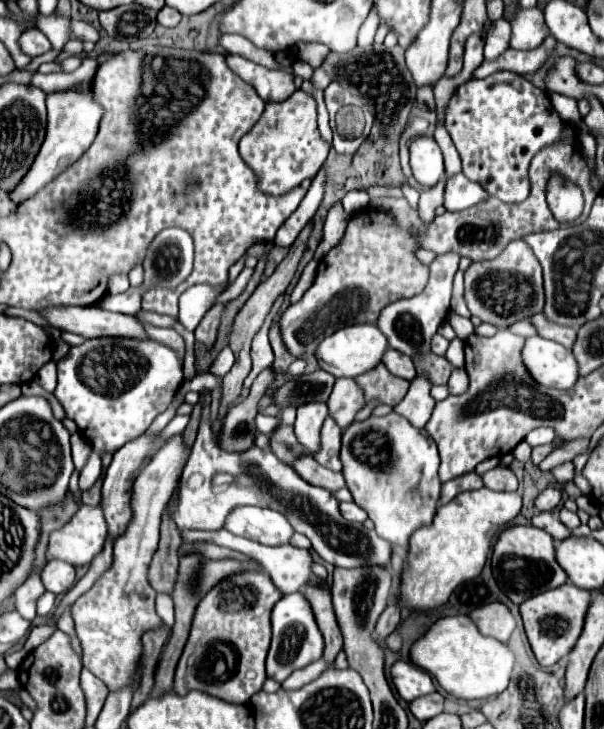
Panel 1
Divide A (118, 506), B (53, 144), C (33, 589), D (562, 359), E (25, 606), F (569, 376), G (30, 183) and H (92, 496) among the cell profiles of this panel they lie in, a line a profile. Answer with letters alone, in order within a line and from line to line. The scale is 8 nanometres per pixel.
A
B G
C E
D F
H

